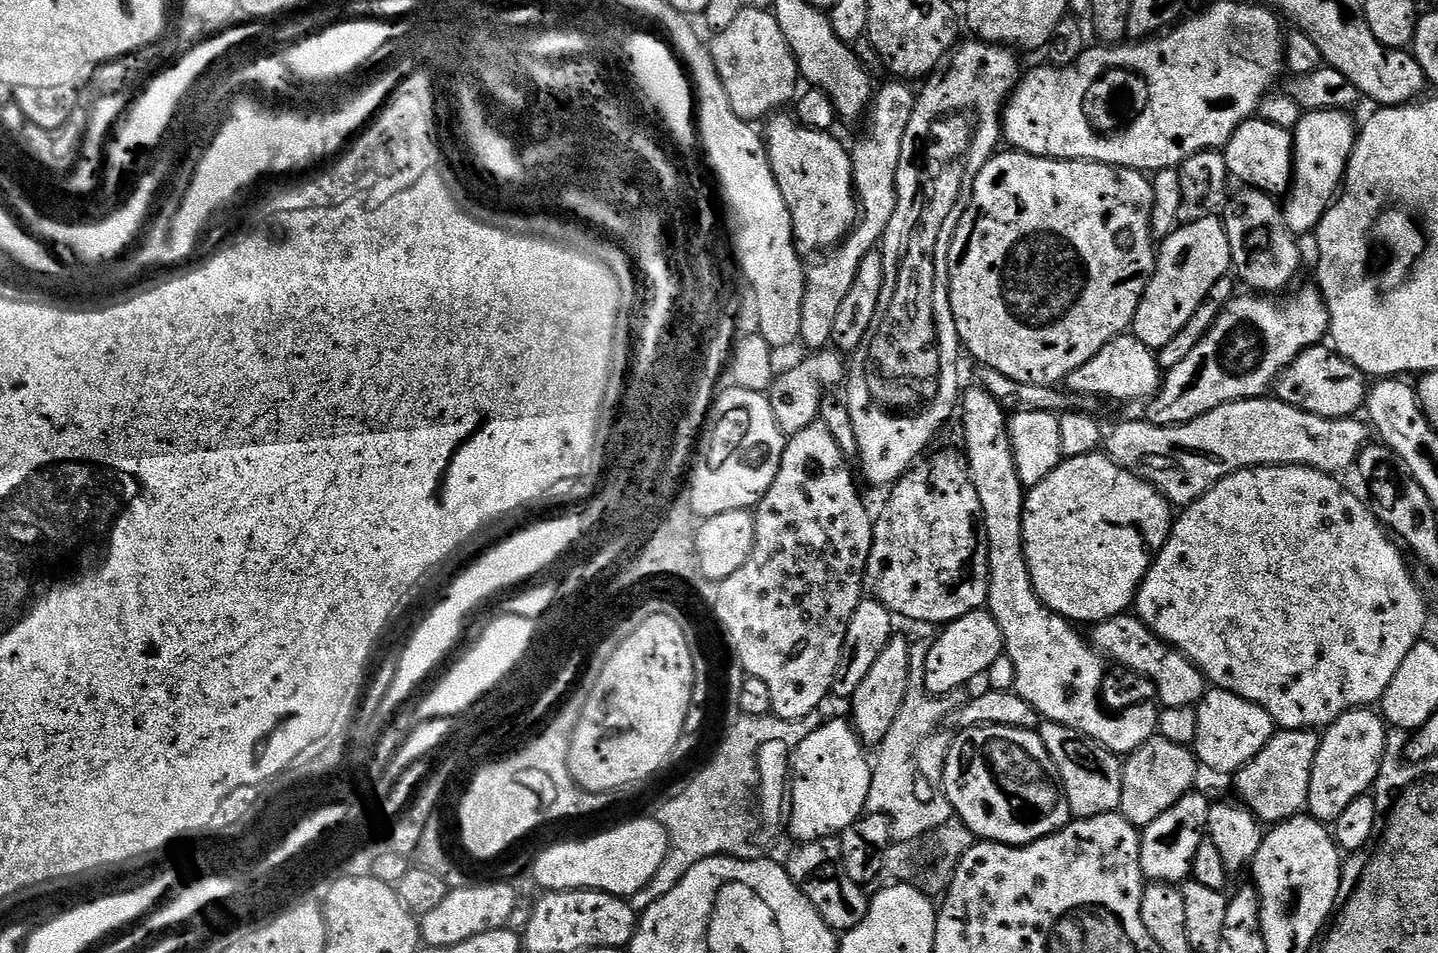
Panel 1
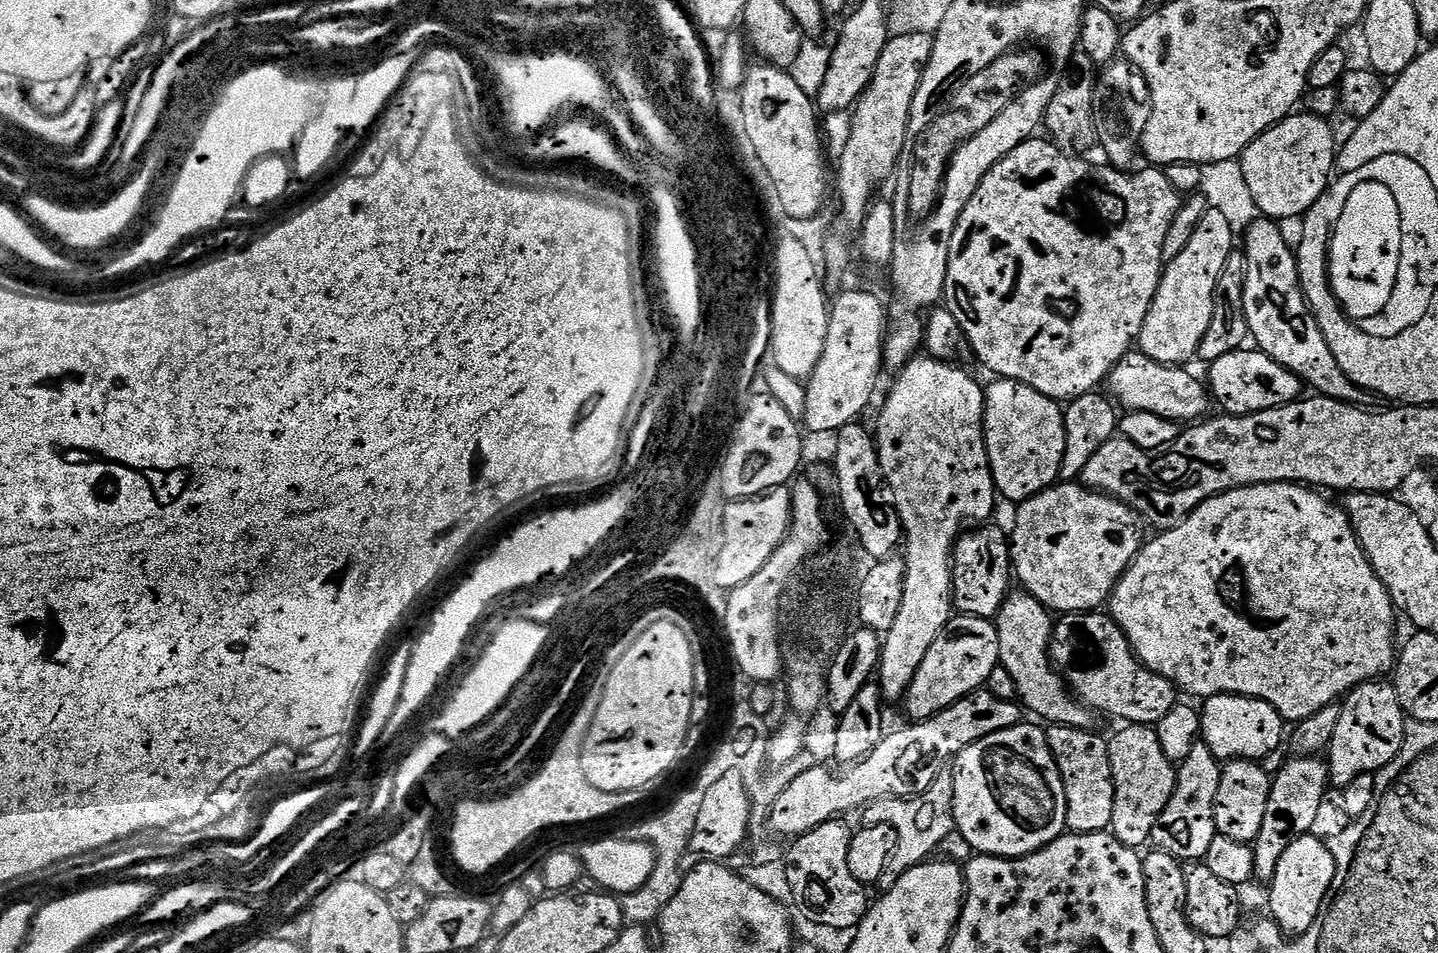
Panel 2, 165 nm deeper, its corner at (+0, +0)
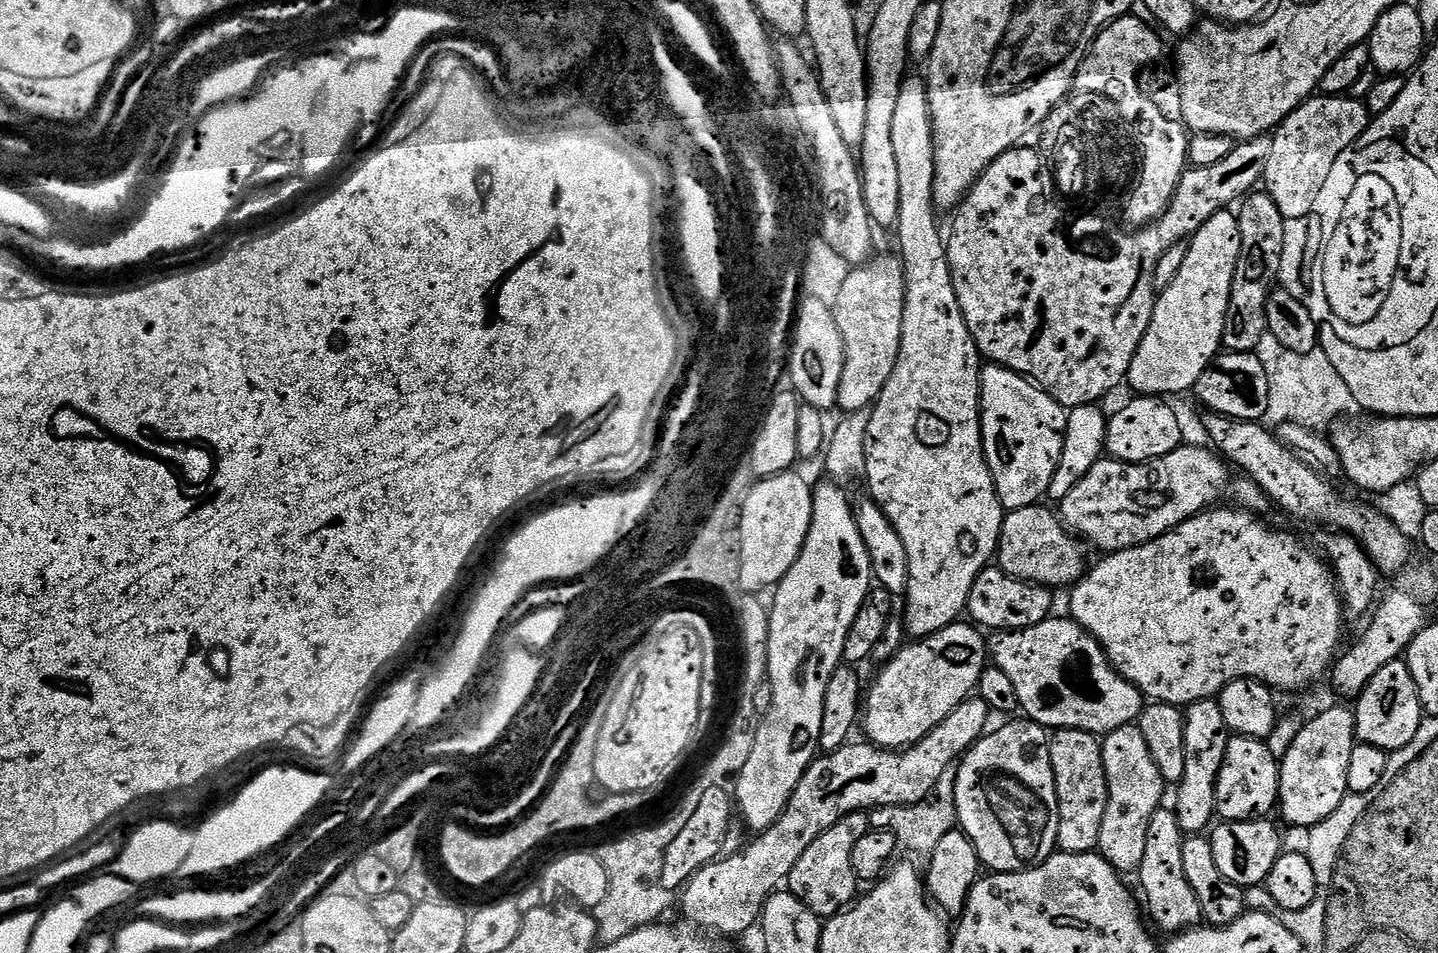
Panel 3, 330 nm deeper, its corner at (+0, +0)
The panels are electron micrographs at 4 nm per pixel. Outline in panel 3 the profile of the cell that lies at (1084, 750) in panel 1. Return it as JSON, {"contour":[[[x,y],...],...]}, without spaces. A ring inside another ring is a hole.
{"contour":[[[1057,728],[1050,736],[1050,762],[1056,779],[1058,798],[1058,838],[1059,851],[1070,854],[1095,852],[1100,847],[1102,834],[1102,814],[1106,814],[1108,783],[1106,766],[1102,762],[1101,741],[1091,732]]]}

